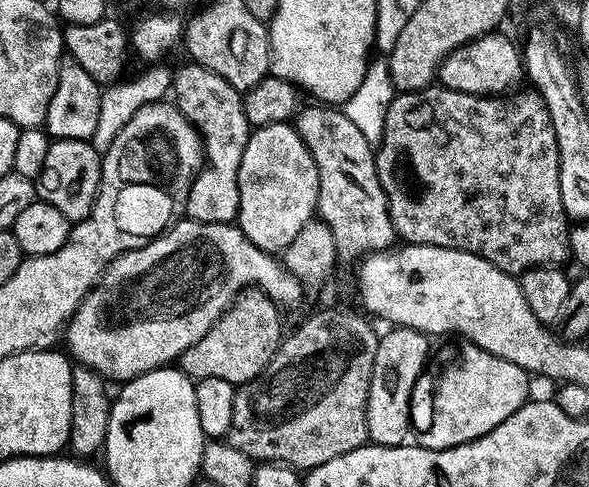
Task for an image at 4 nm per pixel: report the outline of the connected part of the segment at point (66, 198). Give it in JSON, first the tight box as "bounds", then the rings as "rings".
{"bounds":[34,139,102,221],"rings":[[[52,139],[49,154],[45,154],[45,166],[34,181],[36,197],[44,200],[49,206],[61,210],[61,214],[65,214],[65,218],[69,221],[84,220],[91,214],[91,208],[95,204],[102,169],[101,154],[90,140]]]}

